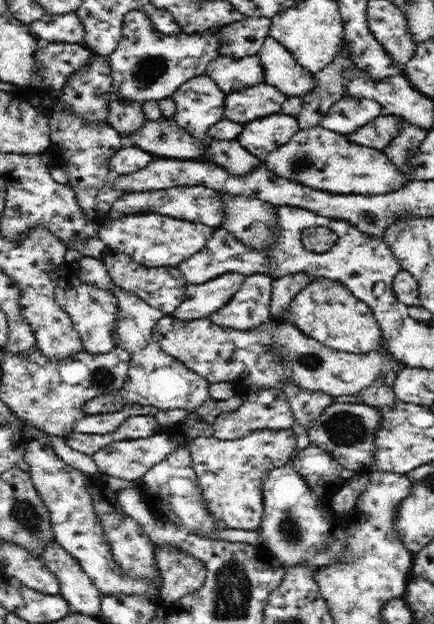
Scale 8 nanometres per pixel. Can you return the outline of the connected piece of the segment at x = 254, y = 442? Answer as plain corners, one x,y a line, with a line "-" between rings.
261,429
241,438
221,440
196,438
188,447
192,451
192,467
201,487
201,505
214,524
241,530
257,530
263,512
261,478
271,469
283,466
296,449
295,431

